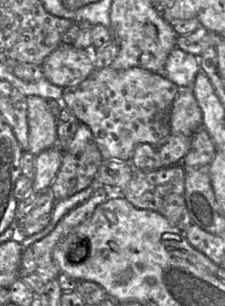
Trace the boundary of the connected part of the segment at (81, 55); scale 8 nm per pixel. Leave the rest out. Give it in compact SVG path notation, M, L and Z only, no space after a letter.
M60 44L41 64L40 75L63 89L81 83L94 70L91 51Z

